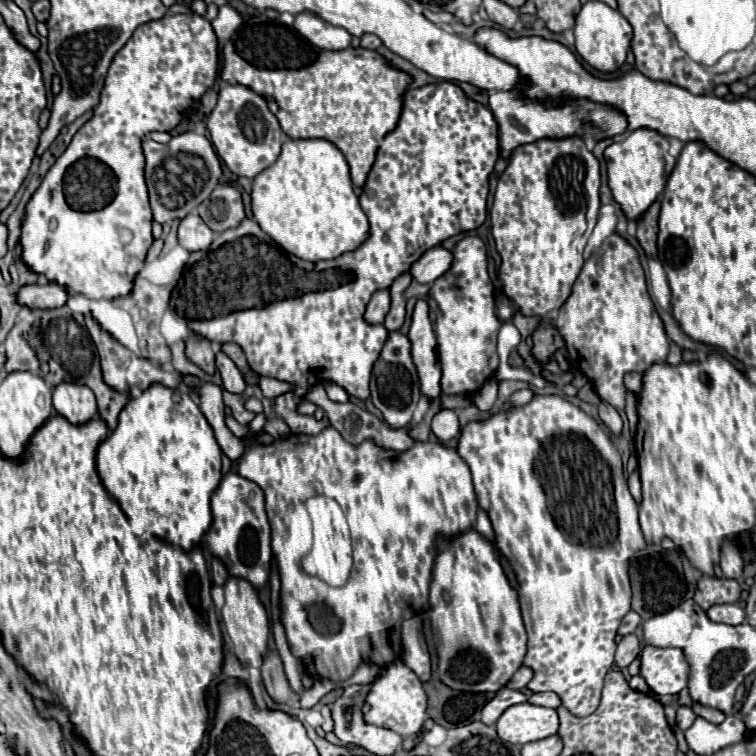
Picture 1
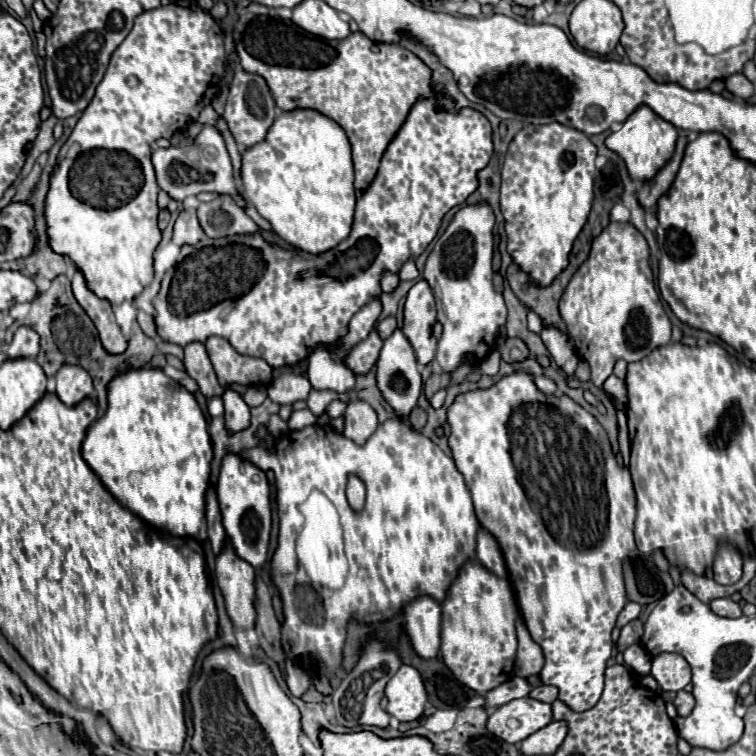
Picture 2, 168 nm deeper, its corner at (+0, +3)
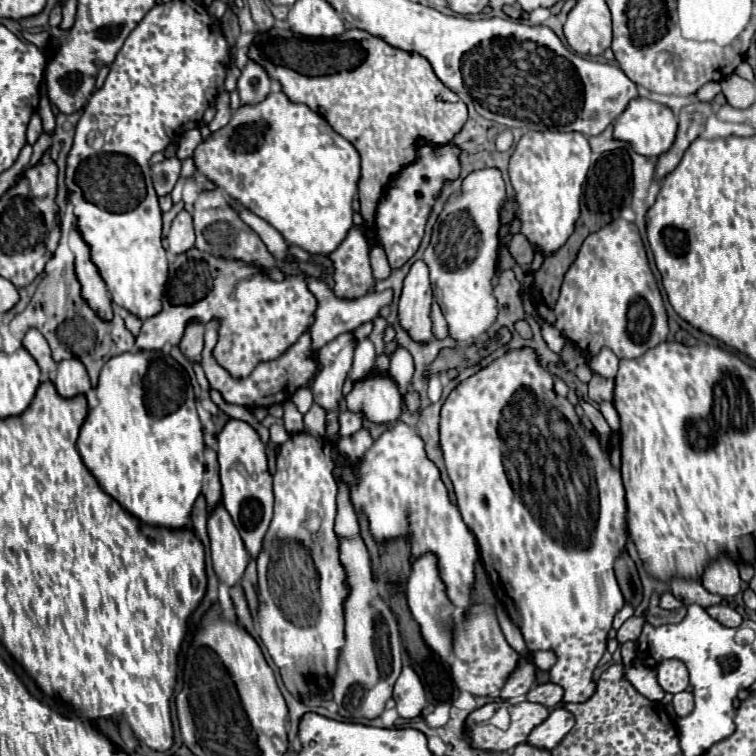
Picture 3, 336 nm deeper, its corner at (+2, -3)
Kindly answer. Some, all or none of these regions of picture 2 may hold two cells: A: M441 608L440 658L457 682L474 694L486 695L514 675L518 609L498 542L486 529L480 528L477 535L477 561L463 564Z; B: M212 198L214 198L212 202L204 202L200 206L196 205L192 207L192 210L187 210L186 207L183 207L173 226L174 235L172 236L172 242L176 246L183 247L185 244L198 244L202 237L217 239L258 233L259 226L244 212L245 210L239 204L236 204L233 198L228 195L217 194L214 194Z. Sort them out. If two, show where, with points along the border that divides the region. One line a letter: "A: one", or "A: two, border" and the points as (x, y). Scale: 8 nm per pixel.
A: two, border (476, 561), (495, 575), (506, 577)
B: two, border (195, 207), (198, 223), (205, 236)

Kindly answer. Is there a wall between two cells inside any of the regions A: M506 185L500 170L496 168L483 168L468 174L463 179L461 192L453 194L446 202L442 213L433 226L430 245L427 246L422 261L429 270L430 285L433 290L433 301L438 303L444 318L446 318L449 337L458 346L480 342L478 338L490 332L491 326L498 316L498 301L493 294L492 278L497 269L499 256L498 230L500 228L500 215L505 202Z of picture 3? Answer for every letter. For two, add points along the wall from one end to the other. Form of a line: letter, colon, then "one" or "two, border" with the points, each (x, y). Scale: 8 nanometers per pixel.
A: one

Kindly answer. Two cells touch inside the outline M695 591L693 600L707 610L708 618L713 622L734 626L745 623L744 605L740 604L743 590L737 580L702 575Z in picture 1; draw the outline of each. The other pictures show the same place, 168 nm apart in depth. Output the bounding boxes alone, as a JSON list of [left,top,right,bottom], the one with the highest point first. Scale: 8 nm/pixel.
[[695,575,742,610],[707,603,745,625]]

